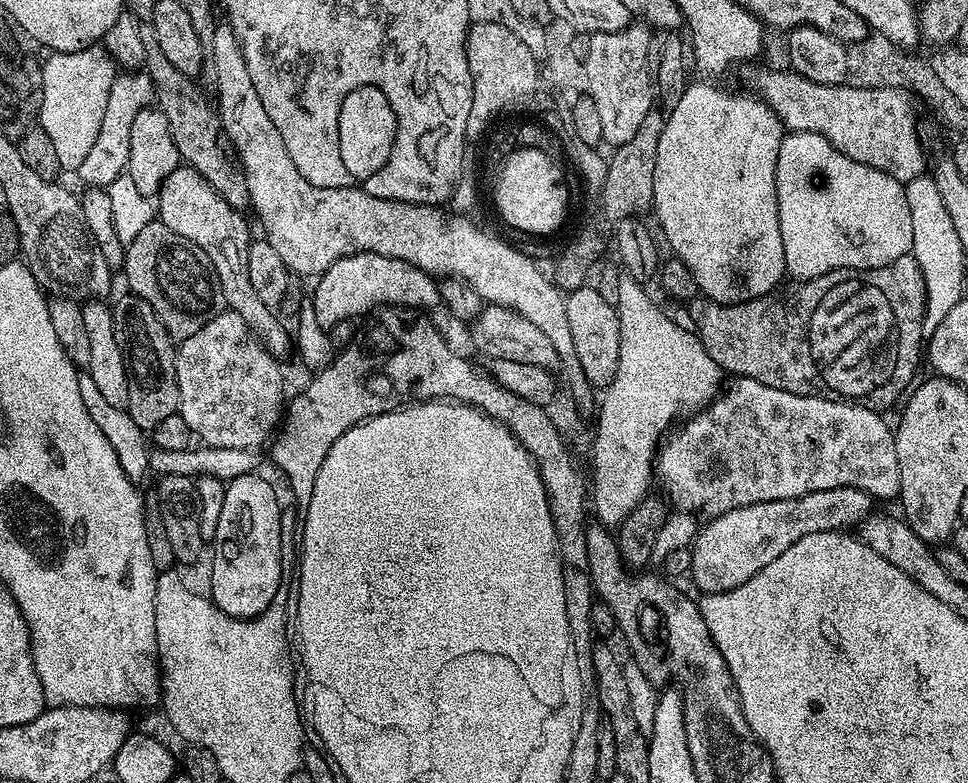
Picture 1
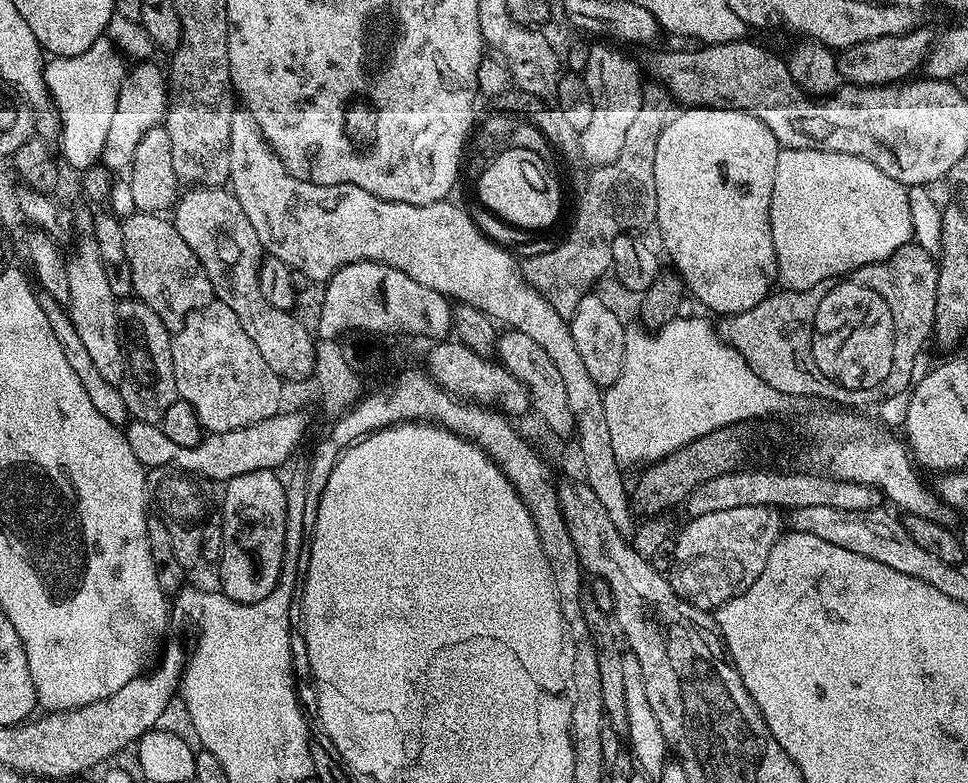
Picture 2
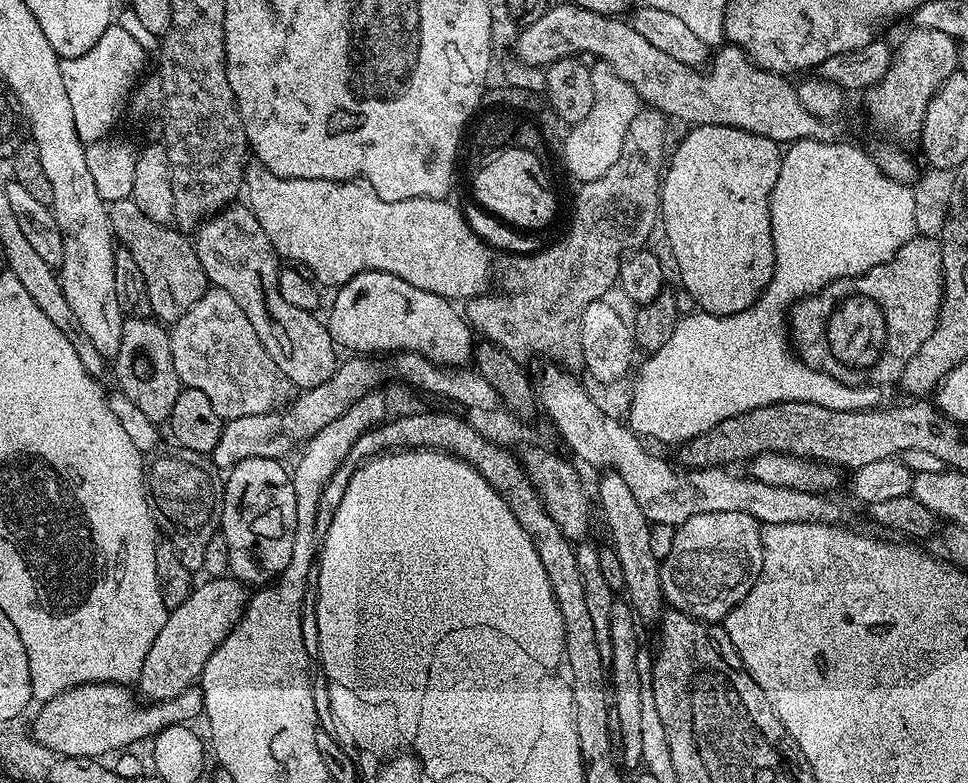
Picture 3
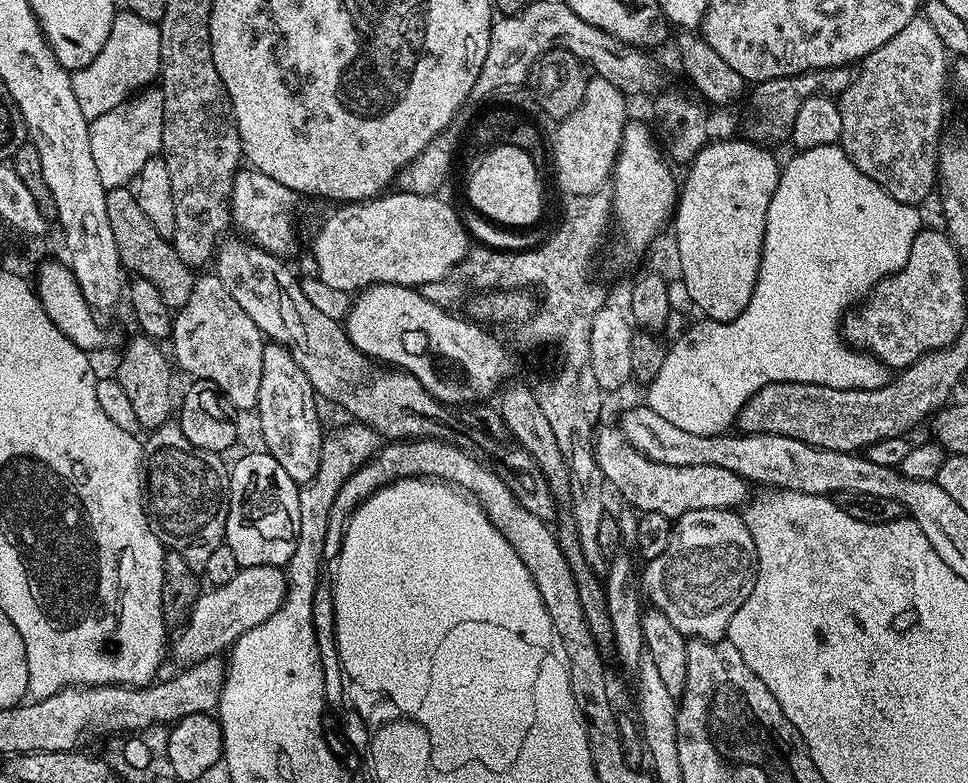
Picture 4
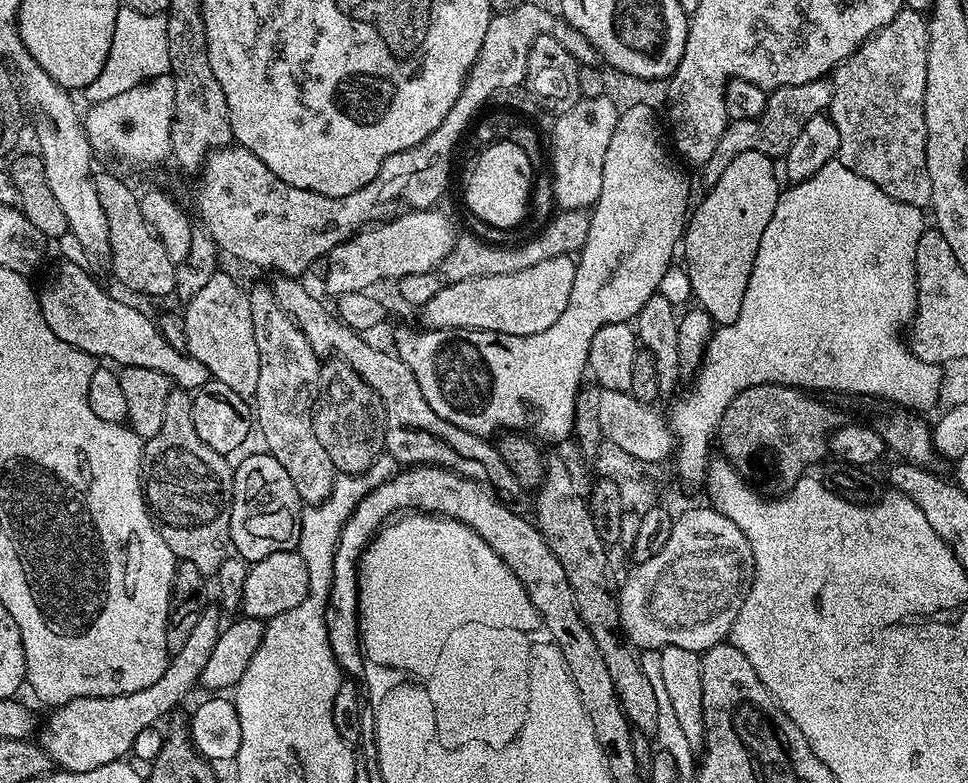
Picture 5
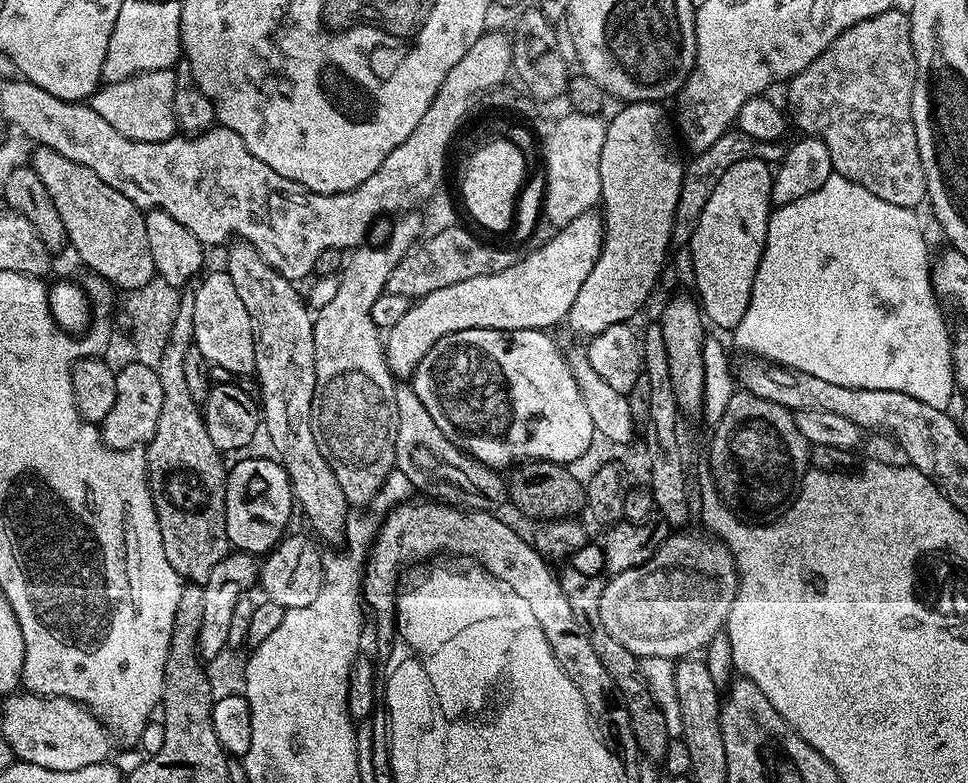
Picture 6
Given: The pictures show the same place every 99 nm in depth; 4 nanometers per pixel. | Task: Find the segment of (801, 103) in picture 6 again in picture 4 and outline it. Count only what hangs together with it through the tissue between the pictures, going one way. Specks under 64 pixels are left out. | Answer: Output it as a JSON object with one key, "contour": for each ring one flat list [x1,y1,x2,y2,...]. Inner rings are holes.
{"contour":[[913,15,912,20,906,22,906,26,902,26,902,30,898,30,898,34,894,34,894,38,890,38,890,42,878,46,878,50,874,50,869,56,859,61,858,71,853,75,850,86,838,97,840,113,842,114,842,134,838,141,839,147,844,149,845,154,849,156,850,162,862,174,866,174,867,178,872,178,882,190,888,191,898,202,904,204,913,206,922,205,923,200,931,192,933,195,934,189,938,184,938,177,936,175,936,153,938,151,938,145,942,140,940,127,944,124,944,79,948,76,948,60,950,61,950,53,945,48,942,38,938,38,938,34,934,34,934,29,930,27,930,22,926,22,923,15]]}

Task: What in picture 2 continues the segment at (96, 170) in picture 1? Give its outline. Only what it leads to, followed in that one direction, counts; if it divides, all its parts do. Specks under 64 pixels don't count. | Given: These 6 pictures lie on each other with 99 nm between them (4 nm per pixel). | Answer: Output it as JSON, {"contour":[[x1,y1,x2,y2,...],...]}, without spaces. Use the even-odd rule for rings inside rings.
{"contour":[[144,62,125,75,119,88,117,105,114,106,113,119,110,122,109,133,106,134,106,145,103,146,100,159,109,171,125,171,131,167,142,134,163,123,167,112,168,93,168,79,163,67,160,68,152,62]]}

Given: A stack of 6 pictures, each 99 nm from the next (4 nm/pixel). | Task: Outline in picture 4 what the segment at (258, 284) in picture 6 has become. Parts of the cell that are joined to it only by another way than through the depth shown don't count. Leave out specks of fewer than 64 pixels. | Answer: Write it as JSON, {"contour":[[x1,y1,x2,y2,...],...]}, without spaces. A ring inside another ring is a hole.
{"contour":[[280,342,265,343,262,350,262,386,258,386,258,402,254,409,255,415,260,415,260,436,264,439,263,447,294,478,301,486,311,480,316,468,320,465,320,447,324,445,325,429,320,429,320,412,316,409,318,397,310,386,310,378,302,374,302,366,292,356,291,347]]}

